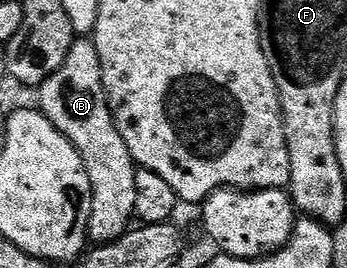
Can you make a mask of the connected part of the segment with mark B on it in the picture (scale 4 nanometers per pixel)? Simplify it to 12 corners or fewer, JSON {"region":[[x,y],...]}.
{"region":[[86,36],[37,87],[92,188],[89,241],[135,217],[138,170]]}

